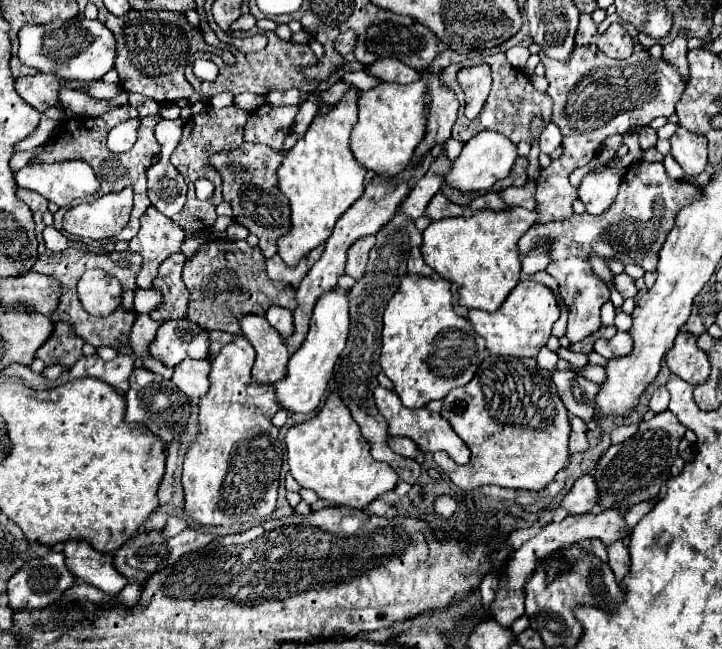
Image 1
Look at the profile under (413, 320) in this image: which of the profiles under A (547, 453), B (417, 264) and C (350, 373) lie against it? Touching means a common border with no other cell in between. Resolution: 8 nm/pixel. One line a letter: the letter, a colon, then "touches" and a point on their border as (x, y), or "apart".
A: touches (468, 381)
B: touches (420, 275)
C: touches (382, 321)

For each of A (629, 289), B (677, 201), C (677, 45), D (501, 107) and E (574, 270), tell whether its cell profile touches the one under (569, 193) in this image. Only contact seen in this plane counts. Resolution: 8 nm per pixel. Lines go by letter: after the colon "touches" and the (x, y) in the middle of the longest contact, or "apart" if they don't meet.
A: apart
B: touches (554, 220)
C: touches (676, 66)
D: touches (550, 106)
E: apart

